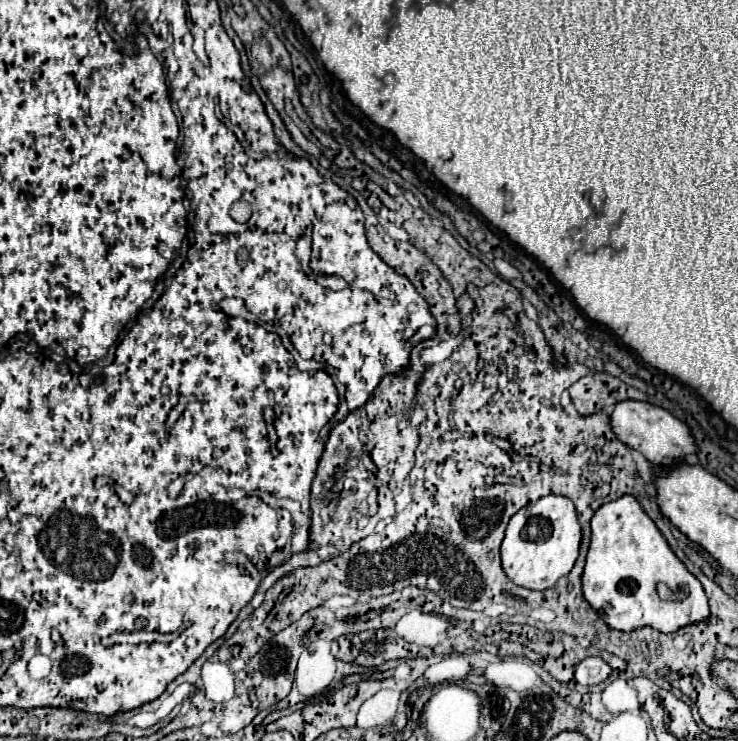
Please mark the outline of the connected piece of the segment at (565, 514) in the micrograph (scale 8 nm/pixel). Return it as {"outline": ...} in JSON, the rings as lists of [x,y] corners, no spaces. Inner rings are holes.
{"outline":[[[546,495],[540,497],[538,501],[522,507],[508,523],[506,537],[502,541],[502,567],[508,575],[508,579],[520,587],[526,589],[536,589],[544,591],[554,587],[554,583],[560,577],[566,577],[570,569],[574,567],[578,559],[578,549],[580,549],[580,539],[582,539],[582,527],[578,523],[578,511],[574,503],[568,497],[558,497],[558,495]]]}

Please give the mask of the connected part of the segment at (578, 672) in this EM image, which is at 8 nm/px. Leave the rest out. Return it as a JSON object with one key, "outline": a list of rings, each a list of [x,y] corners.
{"outline":[[[586,657],[574,667],[574,679],[580,685],[596,685],[610,675],[610,665],[602,657]]]}

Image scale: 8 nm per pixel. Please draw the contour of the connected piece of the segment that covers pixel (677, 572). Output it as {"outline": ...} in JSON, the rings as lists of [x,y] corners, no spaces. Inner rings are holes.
{"outline":[[[624,495],[616,501],[604,503],[592,517],[592,541],[582,575],[584,599],[604,619],[604,623],[616,631],[634,631],[640,627],[652,627],[662,633],[674,633],[680,627],[708,619],[708,599],[700,581],[684,567],[676,553],[666,543],[656,523],[644,513],[636,497]]]}

